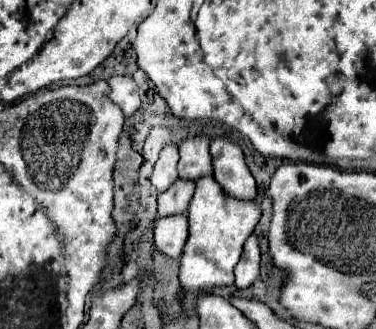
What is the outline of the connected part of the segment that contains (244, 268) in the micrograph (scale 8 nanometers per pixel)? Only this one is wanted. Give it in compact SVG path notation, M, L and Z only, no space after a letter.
M252 233L246 239L242 257L240 257L240 261L238 261L236 269L234 269L234 275L236 275L234 285L238 289L246 289L246 287L250 287L256 281L258 273L260 273L260 249L258 249L258 239Z

